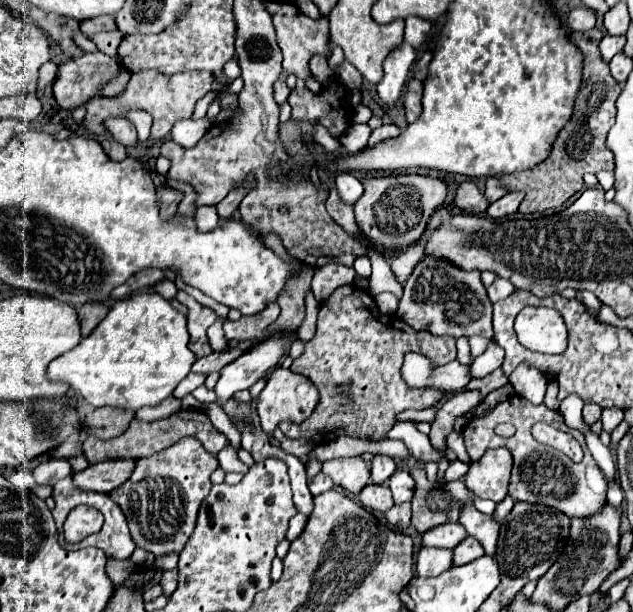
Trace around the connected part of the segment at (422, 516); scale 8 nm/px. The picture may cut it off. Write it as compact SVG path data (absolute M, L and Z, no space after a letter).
M412 468L416 490L412 498L412 526L418 534L428 532L446 522L458 522L458 506L466 496L474 498L462 480L448 482L446 486L430 482L424 468Z

